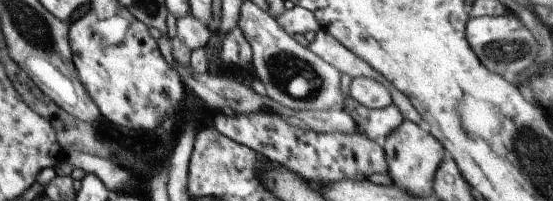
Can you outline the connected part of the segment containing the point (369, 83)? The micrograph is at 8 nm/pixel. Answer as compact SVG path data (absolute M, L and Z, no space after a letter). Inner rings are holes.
M356 77L352 80L350 97L370 109L384 109L392 105L390 91L376 79L367 77Z

